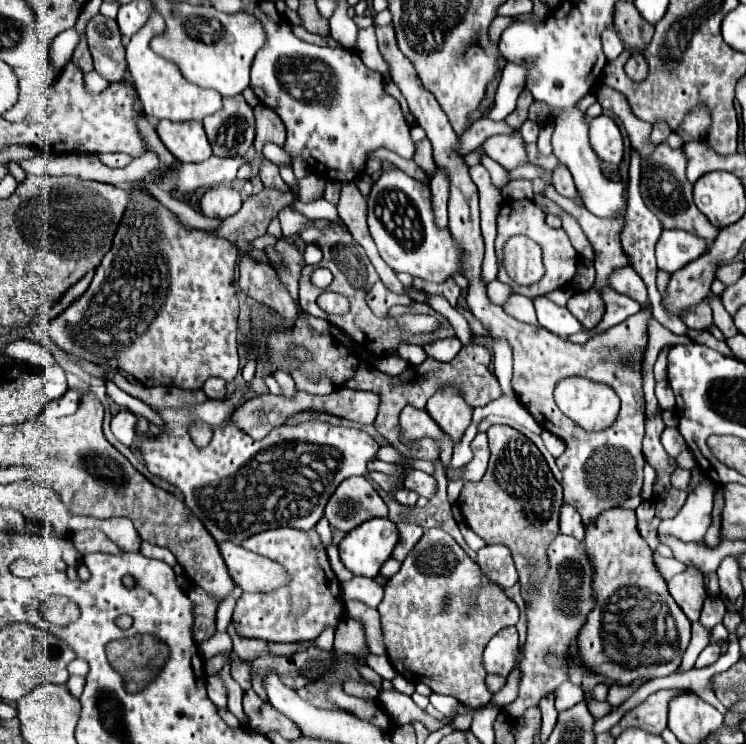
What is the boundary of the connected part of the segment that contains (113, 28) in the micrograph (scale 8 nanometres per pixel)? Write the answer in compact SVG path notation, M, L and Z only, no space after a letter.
M96 15L86 27L86 39L94 57L94 69L106 81L122 81L126 73L126 49L116 19Z

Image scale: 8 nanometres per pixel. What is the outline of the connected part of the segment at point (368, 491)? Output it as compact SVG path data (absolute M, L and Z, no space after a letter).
M350 477L330 497L324 517L332 527L350 531L372 517L386 517L388 507L366 477Z

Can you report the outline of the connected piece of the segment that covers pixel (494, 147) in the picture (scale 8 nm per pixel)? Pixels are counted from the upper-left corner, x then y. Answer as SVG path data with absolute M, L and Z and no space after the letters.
M514 131L510 135L494 135L484 141L486 155L498 161L506 171L512 171L522 165L530 165L528 153L526 153L526 141L522 139L520 131Z

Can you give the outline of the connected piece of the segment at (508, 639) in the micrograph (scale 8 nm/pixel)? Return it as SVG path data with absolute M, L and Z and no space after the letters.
M516 627L502 629L484 649L484 667L488 673L508 675L516 663L518 651L518 631Z

